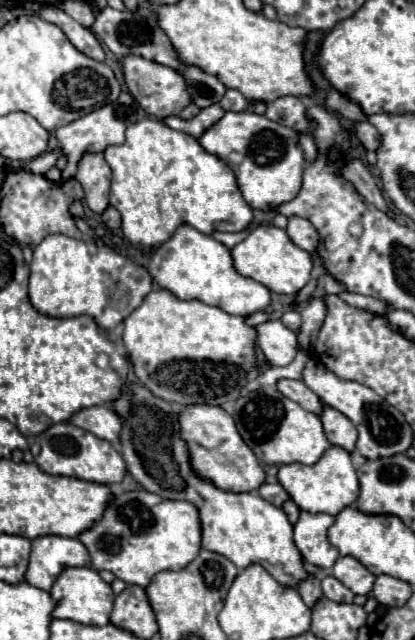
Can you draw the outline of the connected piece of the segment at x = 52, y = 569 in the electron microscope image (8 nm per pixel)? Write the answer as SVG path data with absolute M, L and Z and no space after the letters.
M38 536L32 540L32 554L26 582L50 592L52 582L68 566L90 566L90 554L78 538Z

